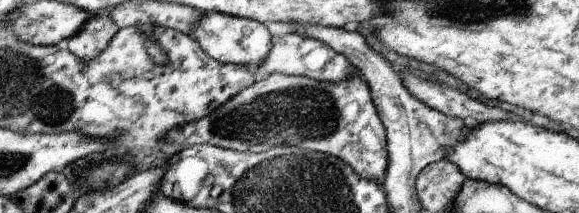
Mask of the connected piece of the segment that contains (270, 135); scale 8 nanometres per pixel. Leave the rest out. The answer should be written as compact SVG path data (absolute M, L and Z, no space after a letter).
M357 72L354 77L337 84L312 82L312 84L316 84L316 90L312 90L306 89L306 80L300 80L296 76L269 75L266 79L243 89L230 101L217 107L211 114L191 121L182 127L171 129L165 134L159 145L177 142L182 146L190 147L203 143L239 152L251 151L254 153L262 153L281 145L296 146L300 149L312 150L315 153L331 155L336 159L340 158L364 179L382 184L390 162L387 156L387 132L379 118L378 108L371 98L371 90L361 76L362 74Z

